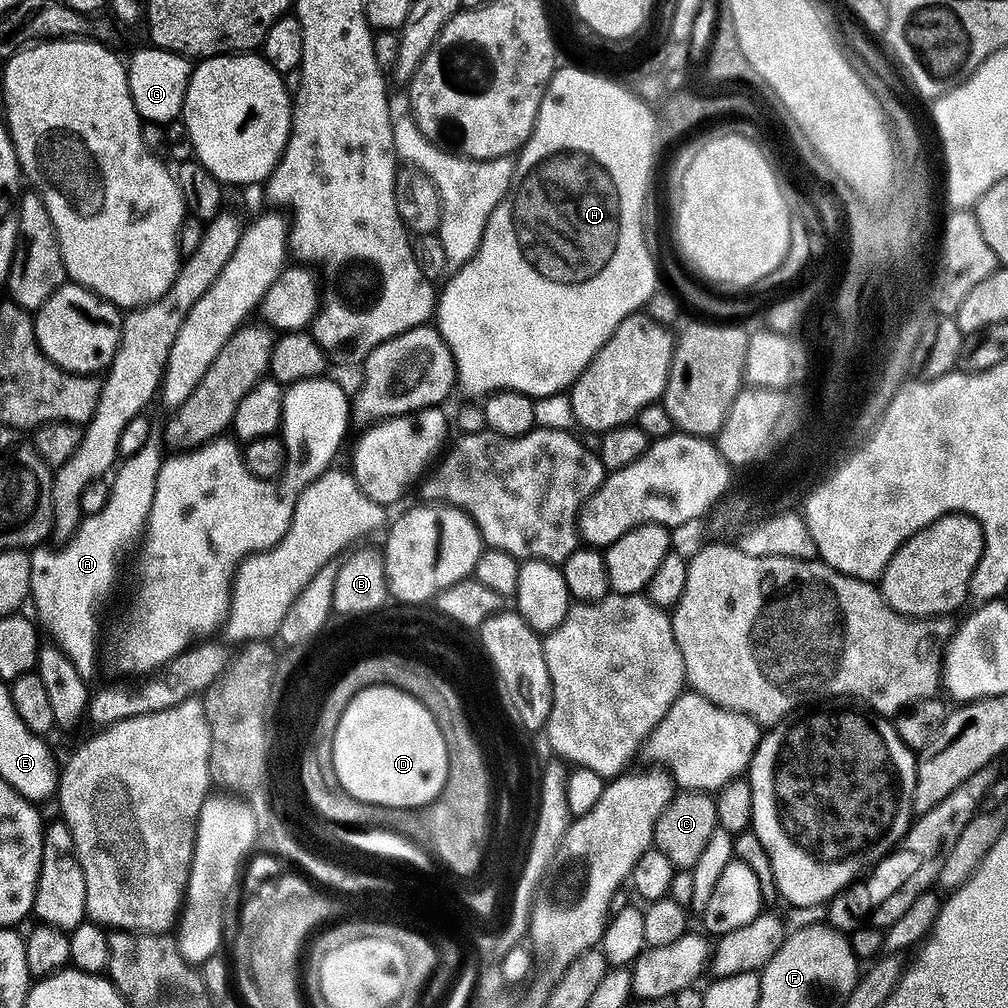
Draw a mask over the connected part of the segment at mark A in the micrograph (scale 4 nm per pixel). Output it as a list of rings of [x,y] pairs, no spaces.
[[[150,442],[145,448],[138,450],[138,454],[127,457],[115,469],[110,480],[112,489],[106,506],[102,506],[98,514],[84,516],[74,535],[56,546],[60,548],[37,546],[30,552],[30,604],[36,607],[35,615],[43,631],[52,635],[49,637],[54,638],[55,643],[68,655],[70,662],[74,662],[78,674],[82,674],[82,678],[87,681],[93,679],[96,659],[100,656],[100,611],[116,588],[116,579],[120,576],[120,563],[123,562],[124,555],[139,545],[144,534],[144,525],[148,522],[148,511],[154,502],[156,479],[162,463],[161,449],[157,448],[155,443]]]

